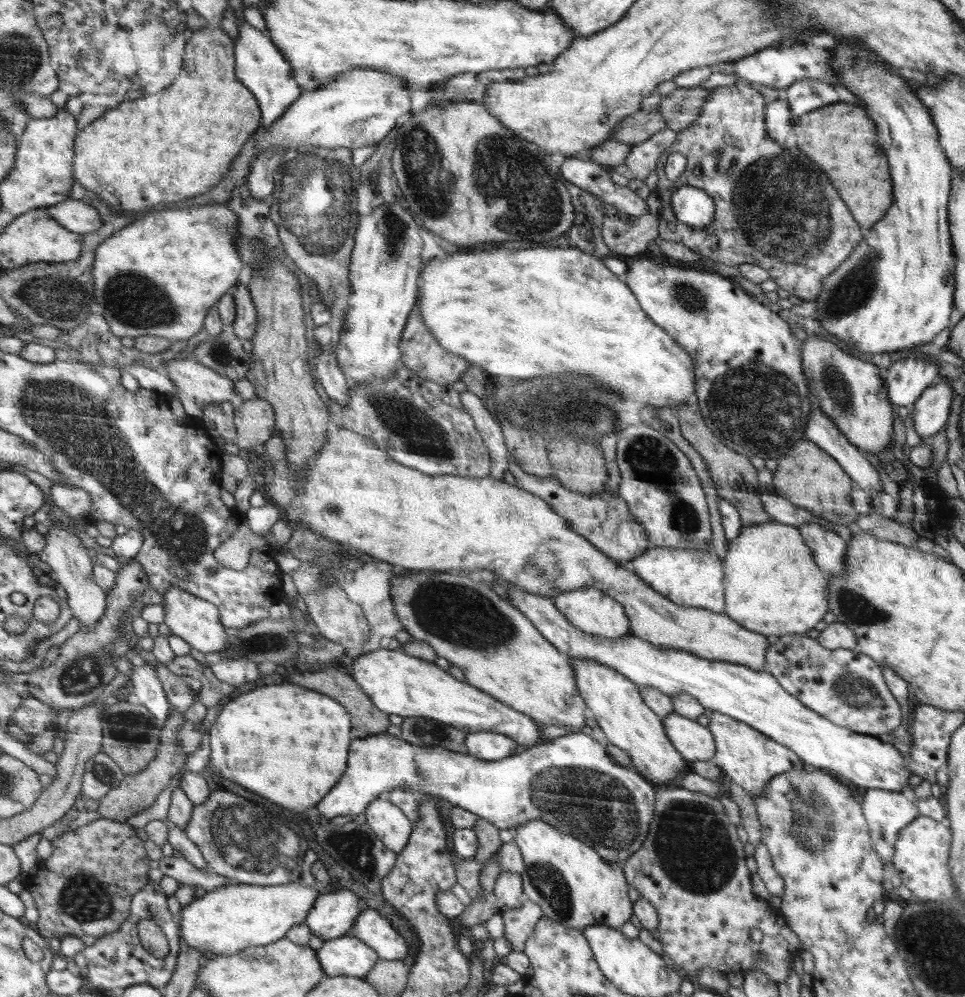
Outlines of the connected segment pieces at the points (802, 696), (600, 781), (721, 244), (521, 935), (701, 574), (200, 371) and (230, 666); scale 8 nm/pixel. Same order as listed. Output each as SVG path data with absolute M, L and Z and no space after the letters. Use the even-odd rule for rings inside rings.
M794 633L782 636L768 636L771 646L767 647L765 670L776 677L776 680L787 689L792 696L803 701L809 709L820 713L844 728L852 729L865 735L881 735L888 737L892 730L900 726L902 714L900 706L894 700L894 695L887 687L885 678L882 678L882 670L878 661L864 653L856 653L853 649L837 648L836 650L824 648L816 640L808 638L804 633Z
M388 732L356 739L352 744L352 764L347 764L344 780L335 784L332 792L324 798L324 804L315 806L316 812L324 820L332 820L338 815L356 816L364 814L380 796L394 788L406 788L414 794L438 796L454 807L475 813L499 830L523 827L532 820L542 820L552 828L559 829L568 836L575 837L594 849L603 860L620 862L620 852L626 850L630 856L630 846L634 852L646 841L652 812L654 812L654 788L636 772L620 766L614 758L602 752L602 746L585 733L573 732L529 747L520 754L512 754L502 760L482 760L469 753L452 752L442 747L421 747L410 744Z
M734 83L730 86L721 86L712 89L711 92L714 92L714 94L712 94L706 104L702 106L703 114L699 116L699 120L690 127L677 131L676 140L668 146L667 150L664 151L658 159L656 168L658 181L654 191L662 205L662 211L658 219L659 236L662 240L672 240L672 242L684 244L684 246L686 246L686 248L690 248L692 252L700 254L702 258L696 265L704 266L706 270L716 269L710 268L710 266L712 266L712 264L717 264L717 262L720 262L720 264L726 264L726 266L736 266L746 263L756 265L764 268L764 270L767 270L770 280L774 280L779 288L787 290L790 294L794 294L794 296L797 296L804 301L814 301L819 295L819 292L823 290L823 280L826 279L831 272L834 272L836 268L840 267L848 258L850 258L851 252L855 250L856 244L860 242L860 238L862 238L860 226L854 222L854 218L850 216L850 212L848 212L846 204L840 200L838 192L836 192L836 190L834 190L834 186L830 184L828 176L820 170L820 166L818 166L818 164L814 164L808 156L804 156L804 154L800 152L800 149L798 149L798 146L786 148L784 145L781 145L771 137L770 133L767 131L766 125L766 106L768 102L762 95L762 92L754 87L751 87L748 83ZM672 151L680 152L680 154L683 154L687 160L684 172L682 172L680 177L676 178L674 182L669 180L664 173L664 163L668 158L668 154ZM684 185L701 188L713 198L713 201L715 202L714 218L713 221L705 227L698 228L688 226L683 222L680 222L674 216L672 207L670 206L670 197L677 188ZM712 235L718 236L718 243L713 247L709 245L707 239L708 236Z
M526 899L520 908L502 906L499 913L504 920L504 937L510 948L512 951L524 952L536 923L544 918L542 909L535 902Z
M654 546L632 561L632 572L647 581L655 592L675 601L677 605L703 608L717 613L724 612L724 590L726 589L722 588L722 580L725 572L722 572L722 562L718 560L714 549L696 551Z
M193 359L172 360L167 371L172 377L172 381L176 383L176 387L178 387L176 394L180 398L182 406L186 409L201 411L210 403L241 402L236 395L236 391L234 391L234 382Z
M228 658L223 661L212 662L209 667L212 668L214 676L220 682L227 682L233 686L240 686L246 682L252 682L259 678L258 666L249 658Z

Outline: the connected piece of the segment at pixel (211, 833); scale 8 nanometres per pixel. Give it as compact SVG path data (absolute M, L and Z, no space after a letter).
M217 788L204 804L194 808L184 832L188 840L200 849L208 869L226 878L229 884L272 886L300 881L304 856L309 849L308 844L304 844L304 828L308 828L308 816L300 816L300 812L280 808L280 804L264 800L264 796L260 796L260 800L246 800L223 788Z

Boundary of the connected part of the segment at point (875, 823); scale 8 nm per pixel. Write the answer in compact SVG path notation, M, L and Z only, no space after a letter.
M884 789L864 791L864 818L868 822L870 839L880 861L892 863L896 840L908 824L919 816L918 806L908 794Z

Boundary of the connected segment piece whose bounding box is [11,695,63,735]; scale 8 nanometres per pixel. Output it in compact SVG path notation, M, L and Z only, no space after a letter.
M29 695L26 700L17 708L11 720L17 722L24 730L33 734L42 734L50 728L63 710L48 706L43 700Z

